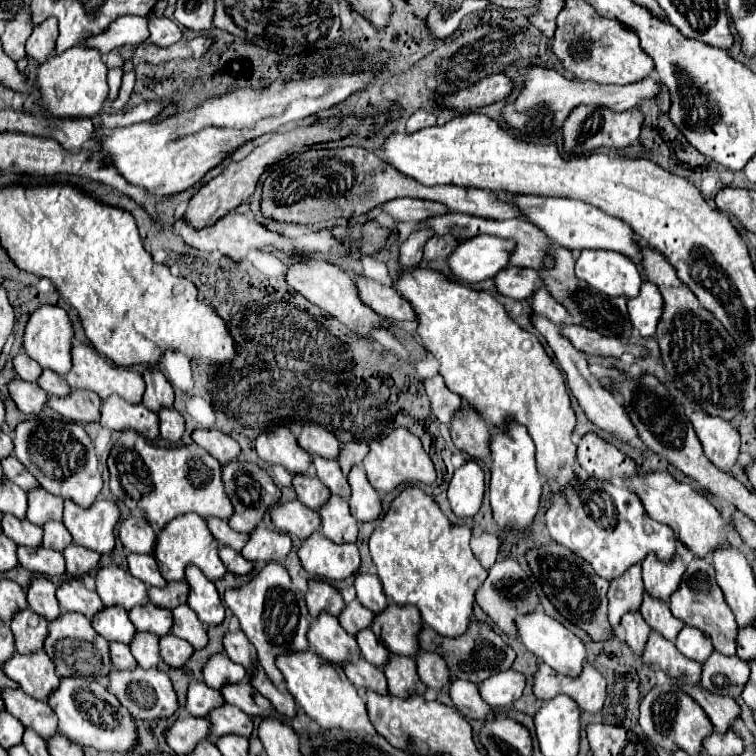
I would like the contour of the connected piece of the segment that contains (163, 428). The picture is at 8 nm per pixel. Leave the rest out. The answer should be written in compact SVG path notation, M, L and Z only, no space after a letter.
M161 408L159 410L159 434L177 444L185 432L185 420L175 408Z

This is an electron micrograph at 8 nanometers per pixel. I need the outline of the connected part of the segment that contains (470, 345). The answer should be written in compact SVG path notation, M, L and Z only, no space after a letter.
M405 268L393 286L413 306L417 316L415 336L441 364L439 374L445 378L449 390L483 414L491 426L503 426L509 416L523 424L537 446L541 476L555 478L559 486L565 486L575 476L573 462L577 448L571 442L575 412L563 374L551 362L539 338L515 324L503 304L489 292L449 280L433 268Z

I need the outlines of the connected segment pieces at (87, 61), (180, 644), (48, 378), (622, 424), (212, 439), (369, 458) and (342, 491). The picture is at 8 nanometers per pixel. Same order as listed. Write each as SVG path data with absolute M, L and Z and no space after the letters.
M77 46L69 48L63 54L51 56L45 64L39 66L37 86L41 90L41 100L47 104L47 110L57 118L75 118L75 116L97 116L107 98L107 66L101 60L99 50Z
M165 634L159 638L159 654L165 664L181 668L193 654L193 646L189 646L189 642L177 638L175 634Z
M47 368L41 372L37 384L39 384L49 396L65 396L65 394L69 394L69 390L71 390L63 376L53 374L53 370L47 370Z
M531 314L531 324L541 332L541 336L547 340L547 344L549 344L551 350L555 352L555 358L557 358L561 370L563 370L565 376L567 376L567 386L571 388L573 396L577 398L577 402L579 402L581 408L585 410L587 418L589 418L593 424L597 424L599 428L603 428L603 430L615 434L615 436L621 438L623 442L635 442L635 440L637 440L637 430L633 430L633 424L629 422L629 416L627 416L625 408L619 404L619 400L617 400L607 388L603 388L601 382L589 372L587 354L581 352L581 350L577 350L577 348L573 348L573 344L569 342L569 338L565 338L565 336L561 334L561 330L559 330L553 322L549 322L549 318Z
M199 428L199 430L193 430L191 438L201 448L205 448L213 458L217 458L221 464L225 464L233 458L239 458L239 452L241 452L239 444L233 438L229 438L227 434L223 434L221 430Z
M395 428L389 436L385 438L377 438L369 444L369 454L363 458L363 468L367 472L367 478L371 482L371 486L379 492L379 494L387 494L391 490L395 490L399 484L409 482L409 484L433 484L435 482L435 466L429 458L429 454L423 450L421 440L409 432L407 428Z
M313 456L313 466L317 470L317 478L333 494L349 498L349 484L347 484L347 478L343 476L337 460L329 460L329 458L323 458L323 456Z

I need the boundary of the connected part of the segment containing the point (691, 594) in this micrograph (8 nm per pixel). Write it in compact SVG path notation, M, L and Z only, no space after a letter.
M693 556L693 560L687 564L687 570L685 570L685 574L681 578L679 588L669 598L669 606L671 606L673 616L677 616L685 624L695 626L701 632L705 632L713 640L715 650L719 650L721 654L727 654L727 656L735 654L737 622L735 622L735 616L733 616L729 604L723 598L721 588L717 586L717 580L713 578L711 562L707 562L705 558Z

